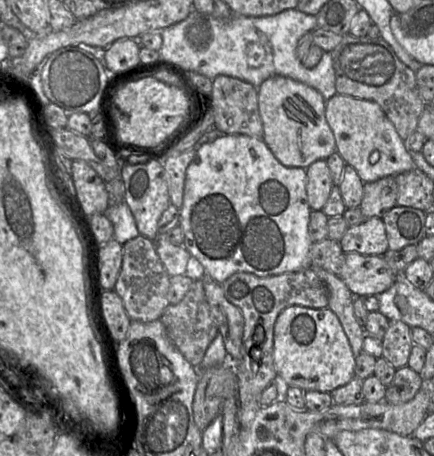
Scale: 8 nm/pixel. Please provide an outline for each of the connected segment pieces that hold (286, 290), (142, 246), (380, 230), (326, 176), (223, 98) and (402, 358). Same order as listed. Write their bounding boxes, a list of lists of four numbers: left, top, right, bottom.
[[220,268,328,428],[114,234,169,322],[339,218,388,256],[306,160,334,211],[211,75,263,139],[382,320,413,369]]

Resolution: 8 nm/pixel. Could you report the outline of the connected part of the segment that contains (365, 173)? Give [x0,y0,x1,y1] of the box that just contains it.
[325,93,416,183]

